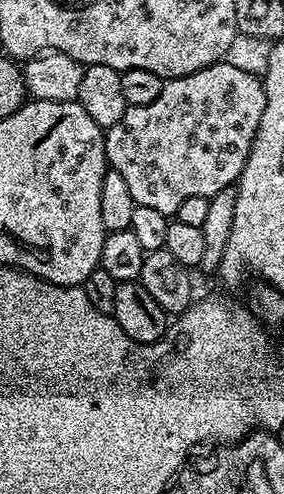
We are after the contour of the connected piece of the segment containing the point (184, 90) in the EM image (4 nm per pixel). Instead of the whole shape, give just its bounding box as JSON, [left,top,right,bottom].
[104,60,266,215]

